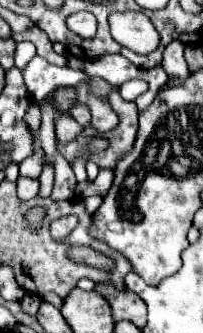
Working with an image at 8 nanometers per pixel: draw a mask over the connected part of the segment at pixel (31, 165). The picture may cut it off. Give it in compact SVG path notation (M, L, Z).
M37 147L37 153L35 153L33 157L29 157L29 159L25 159L25 161L19 165L19 175L21 175L21 177L39 179L41 169L43 169L43 165L41 165L41 153L43 153L43 151Z

